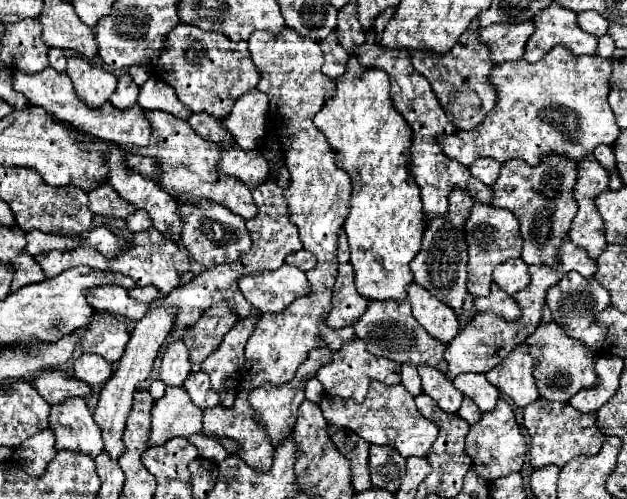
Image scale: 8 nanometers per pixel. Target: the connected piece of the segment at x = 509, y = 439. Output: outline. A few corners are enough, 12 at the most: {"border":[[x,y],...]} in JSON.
{"border":[[500,399],[466,435],[484,481],[518,473],[526,437]]}

